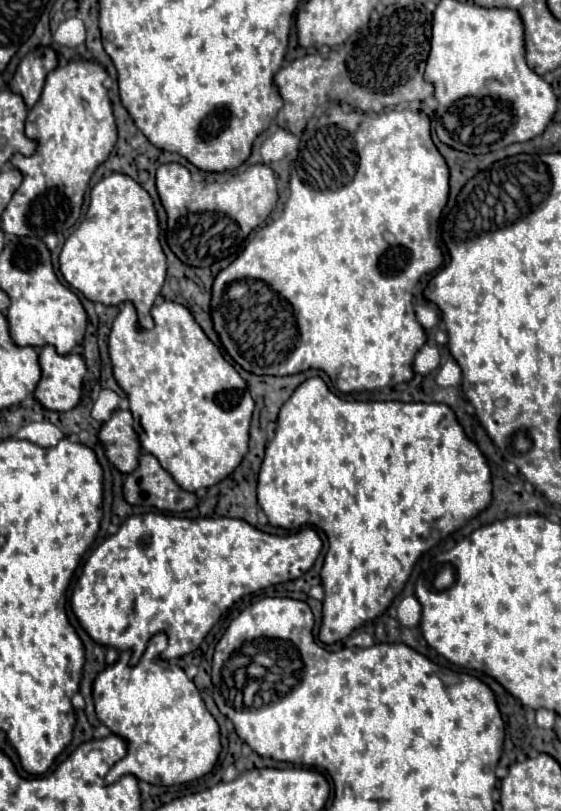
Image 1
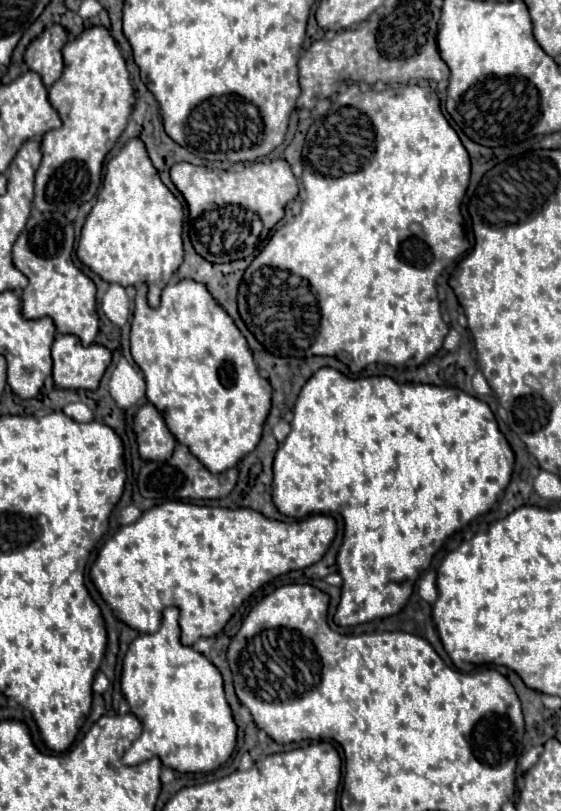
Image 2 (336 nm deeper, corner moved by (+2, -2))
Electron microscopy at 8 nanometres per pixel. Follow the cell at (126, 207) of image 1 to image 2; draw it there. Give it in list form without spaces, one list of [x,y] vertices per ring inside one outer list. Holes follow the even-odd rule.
[[[132,138],[120,154],[108,160],[104,184],[96,198],[92,212],[86,218],[82,228],[82,236],[78,242],[78,258],[90,266],[98,276],[106,282],[116,282],[122,286],[134,286],[138,282],[148,284],[148,304],[156,308],[160,304],[160,294],[164,286],[170,282],[172,274],[184,260],[182,246],[182,224],[184,224],[184,208],[182,202],[168,190],[168,186],[160,180],[152,160],[148,160],[148,152],[142,140]]]

